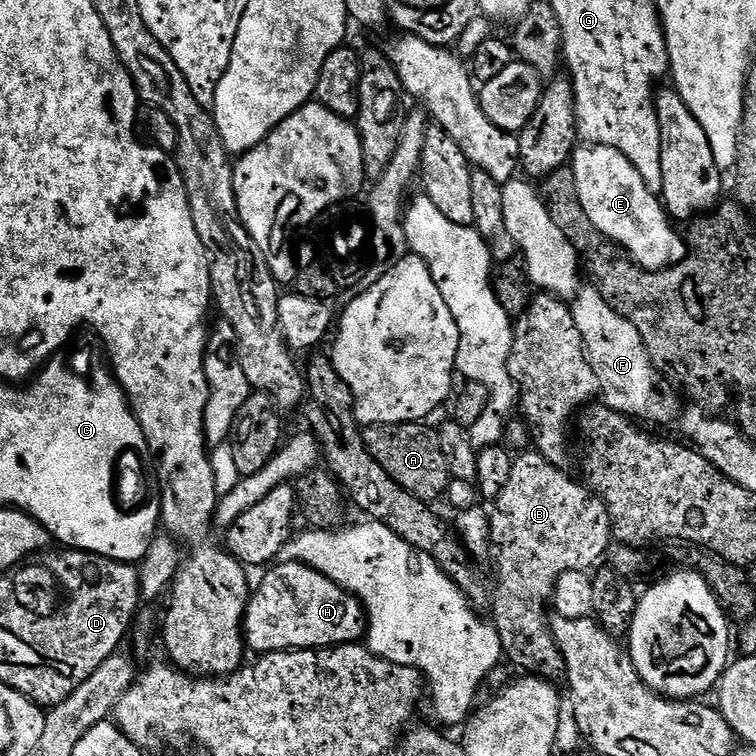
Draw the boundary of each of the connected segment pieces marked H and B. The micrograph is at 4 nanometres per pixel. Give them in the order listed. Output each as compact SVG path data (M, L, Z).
M279 562L273 563L267 569L268 572L260 580L260 585L255 585L254 591L251 593L248 608L244 611L244 634L247 647L256 651L256 654L265 652L291 652L294 648L334 648L338 644L354 644L357 643L365 635L366 632L366 613L364 605L361 604L357 596L353 596L351 592L345 588L339 588L330 578L326 578L318 570L311 568L309 564L282 564Z
M524 450L519 453L513 459L512 462L512 469L510 470L510 479L507 480L506 482L506 487L503 488L502 494L498 494L498 498L494 501L491 501L490 504L490 544L491 547L494 549L494 552L497 552L496 556L496 588L494 584L494 591L491 593L490 596L490 613L492 612L492 616L490 616L491 623L495 624L496 626L496 633L498 634L498 638L500 639L500 651L502 653L503 659L507 661L509 665L513 669L519 670L521 668L521 673L527 674L529 676L538 676L540 677L541 680L547 680L549 682L560 682L565 679L568 675L568 671L566 670L566 662L562 658L562 654L558 650L558 646L554 642L554 634L552 633L552 626L550 623L550 612L549 609L546 607L546 605L551 601L552 599L552 590L555 586L556 580L559 578L560 575L565 574L566 571L585 571L588 569L591 569L591 564L596 564L599 562L599 560L603 561L605 559L606 553L610 547L610 545L613 543L612 539L612 520L608 516L608 507L604 504L604 501L600 499L599 496L593 494L579 479L576 480L571 480L570 477L568 477L569 473L565 471L563 468L555 468L553 464L550 462L546 462L546 458L542 458L542 454L540 452L537 452L535 450Z

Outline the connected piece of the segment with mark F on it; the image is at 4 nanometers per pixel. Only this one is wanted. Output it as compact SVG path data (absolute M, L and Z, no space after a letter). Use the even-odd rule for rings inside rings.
M591 286L577 287L575 296L571 297L570 307L574 326L578 326L578 334L582 334L588 364L594 370L594 378L598 378L600 383L599 395L602 397L603 403L607 404L609 408L613 408L614 411L621 412L623 416L635 418L637 421L653 420L656 424L674 423L680 416L680 404L670 393L660 389L660 384L656 381L657 365L653 364L648 357L648 351L638 330L634 330L634 326L630 326L630 322L626 322L626 318L622 318L622 314L615 312L606 302L606 298L602 298L602 294L598 294L596 289Z

